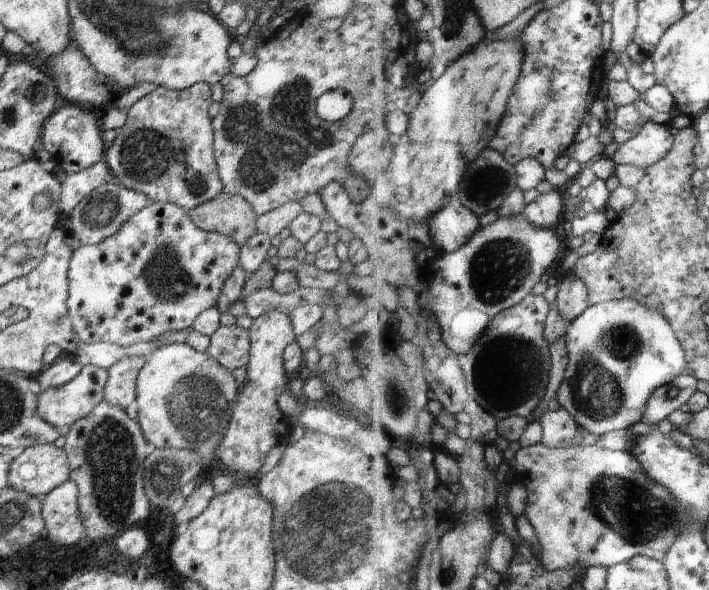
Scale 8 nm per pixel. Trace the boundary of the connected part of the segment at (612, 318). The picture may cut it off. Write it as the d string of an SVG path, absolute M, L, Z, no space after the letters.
M634 298L588 308L568 332L568 350L570 370L562 383L557 406L568 410L582 427L600 437L614 428L626 430L630 428L628 424L642 422L652 394L688 370L686 350L668 318Z

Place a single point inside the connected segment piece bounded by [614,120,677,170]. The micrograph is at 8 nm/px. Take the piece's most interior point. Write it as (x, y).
(653, 143)

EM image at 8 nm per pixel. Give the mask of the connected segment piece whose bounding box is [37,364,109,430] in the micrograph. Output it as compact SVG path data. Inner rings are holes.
M84 365L80 374L75 376L68 384L58 388L48 387L45 391L37 394L37 413L47 423L65 430L81 418L87 417L100 402L104 401L105 384L109 375L108 369Z

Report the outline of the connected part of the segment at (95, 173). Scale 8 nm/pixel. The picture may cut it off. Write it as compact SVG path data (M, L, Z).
M104 160L80 172L67 173L61 182L59 209L64 214L69 214L86 194L111 180L111 171Z

